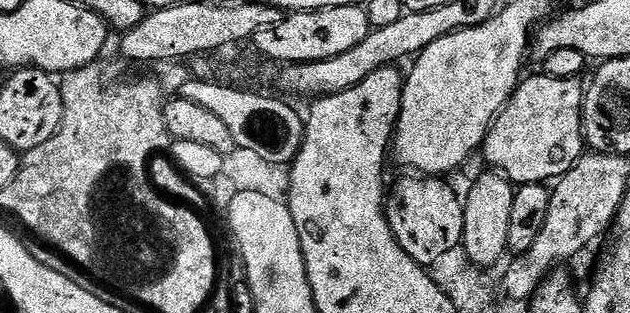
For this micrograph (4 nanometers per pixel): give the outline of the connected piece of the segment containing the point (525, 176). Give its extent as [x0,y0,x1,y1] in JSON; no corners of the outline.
[486,72,584,184]

